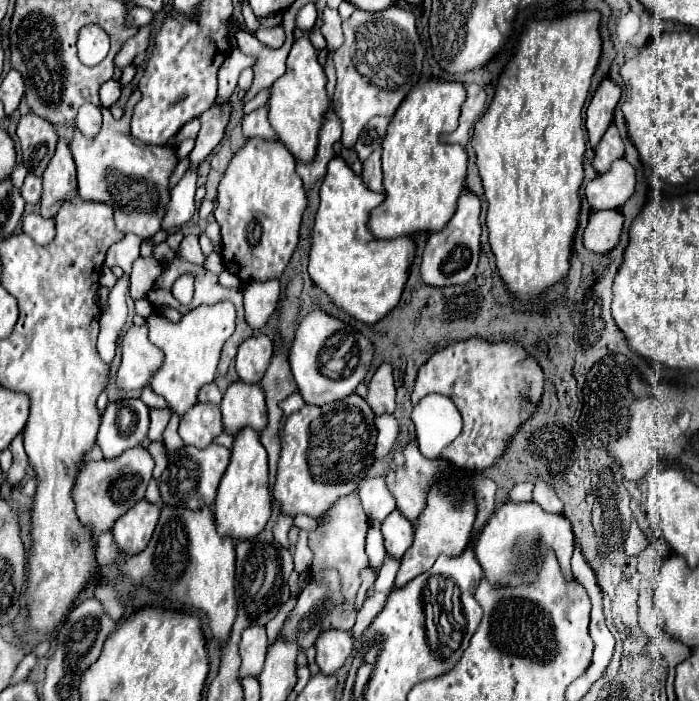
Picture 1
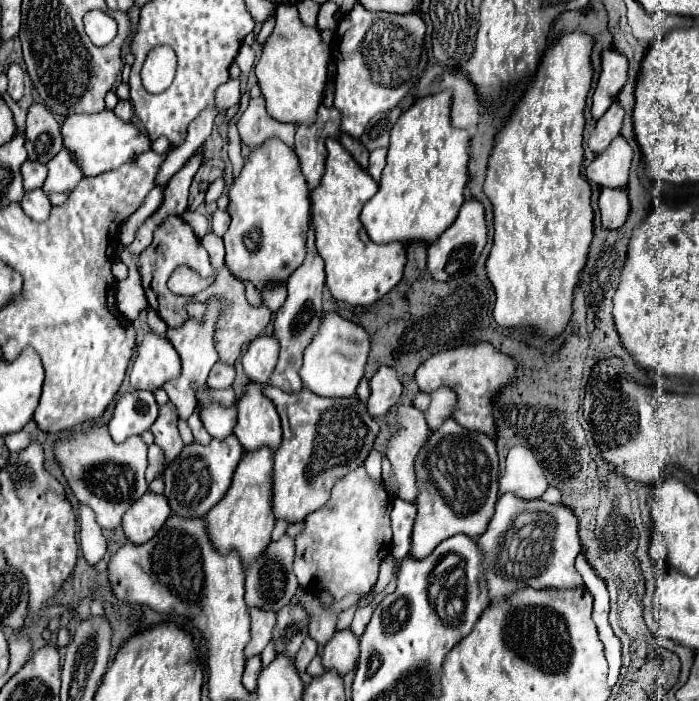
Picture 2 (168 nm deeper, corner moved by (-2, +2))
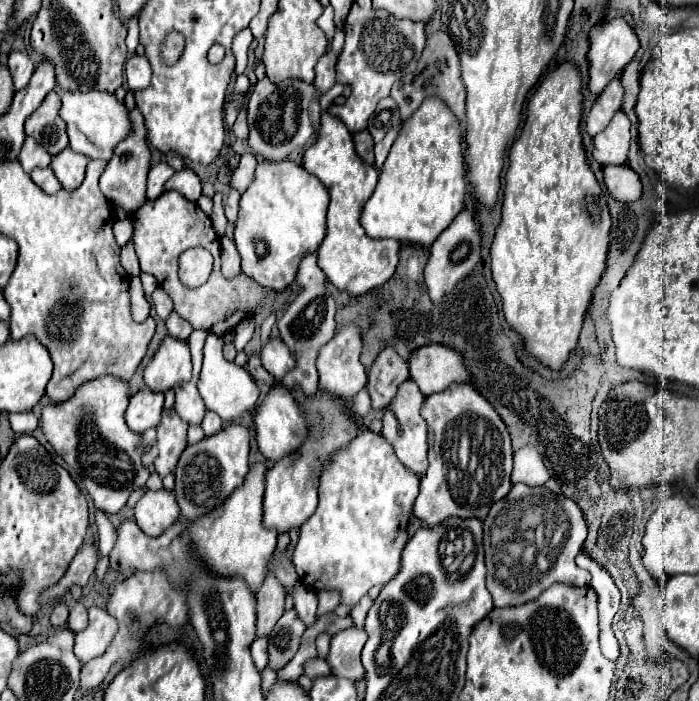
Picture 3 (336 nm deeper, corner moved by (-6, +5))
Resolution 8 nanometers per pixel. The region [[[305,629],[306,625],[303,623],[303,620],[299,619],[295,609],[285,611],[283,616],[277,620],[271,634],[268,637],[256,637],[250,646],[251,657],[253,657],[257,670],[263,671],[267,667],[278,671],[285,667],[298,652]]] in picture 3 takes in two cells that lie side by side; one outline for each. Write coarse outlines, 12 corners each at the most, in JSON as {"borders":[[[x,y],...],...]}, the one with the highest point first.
{"borders":[[[295,609],[268,636],[268,664],[281,670],[298,652],[306,625]],[[256,637],[250,653],[257,670],[268,664],[268,637]]]}

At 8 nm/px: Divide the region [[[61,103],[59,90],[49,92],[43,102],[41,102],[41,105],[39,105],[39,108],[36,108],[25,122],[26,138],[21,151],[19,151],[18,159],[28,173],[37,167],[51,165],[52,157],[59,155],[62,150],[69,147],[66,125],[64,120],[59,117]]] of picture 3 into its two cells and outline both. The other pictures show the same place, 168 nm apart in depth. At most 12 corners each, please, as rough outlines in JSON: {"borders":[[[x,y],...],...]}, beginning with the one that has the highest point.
{"borders":[[[59,90],[28,116],[26,136],[51,157],[69,147]],[[29,136],[18,159],[28,173],[52,162],[49,152]]]}

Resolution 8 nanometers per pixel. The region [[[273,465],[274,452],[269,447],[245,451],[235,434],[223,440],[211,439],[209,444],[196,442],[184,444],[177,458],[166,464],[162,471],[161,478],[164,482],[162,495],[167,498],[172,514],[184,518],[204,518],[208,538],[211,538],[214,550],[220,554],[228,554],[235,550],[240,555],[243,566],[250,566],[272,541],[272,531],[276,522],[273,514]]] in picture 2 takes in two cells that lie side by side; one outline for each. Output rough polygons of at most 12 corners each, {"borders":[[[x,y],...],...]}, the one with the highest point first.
{"borders":[[[235,434],[184,444],[161,474],[172,514],[204,518],[244,452]],[[245,451],[204,515],[245,567],[272,541],[274,452]]]}

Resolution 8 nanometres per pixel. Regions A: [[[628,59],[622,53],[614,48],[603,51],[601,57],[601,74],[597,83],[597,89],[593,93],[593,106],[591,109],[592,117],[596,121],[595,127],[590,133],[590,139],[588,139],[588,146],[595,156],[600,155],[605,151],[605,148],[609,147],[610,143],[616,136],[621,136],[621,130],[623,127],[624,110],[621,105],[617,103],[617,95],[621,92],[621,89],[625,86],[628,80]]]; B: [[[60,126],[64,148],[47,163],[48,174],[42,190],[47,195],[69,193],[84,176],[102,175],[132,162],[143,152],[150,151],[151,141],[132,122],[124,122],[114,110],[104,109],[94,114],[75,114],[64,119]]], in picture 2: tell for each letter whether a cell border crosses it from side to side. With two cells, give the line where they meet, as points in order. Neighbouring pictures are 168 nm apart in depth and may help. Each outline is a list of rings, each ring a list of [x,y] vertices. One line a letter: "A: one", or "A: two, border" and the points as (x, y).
A: two, border (616, 102), (605, 111), (598, 121)
B: two, border (64, 148), (75, 157), (84, 175)

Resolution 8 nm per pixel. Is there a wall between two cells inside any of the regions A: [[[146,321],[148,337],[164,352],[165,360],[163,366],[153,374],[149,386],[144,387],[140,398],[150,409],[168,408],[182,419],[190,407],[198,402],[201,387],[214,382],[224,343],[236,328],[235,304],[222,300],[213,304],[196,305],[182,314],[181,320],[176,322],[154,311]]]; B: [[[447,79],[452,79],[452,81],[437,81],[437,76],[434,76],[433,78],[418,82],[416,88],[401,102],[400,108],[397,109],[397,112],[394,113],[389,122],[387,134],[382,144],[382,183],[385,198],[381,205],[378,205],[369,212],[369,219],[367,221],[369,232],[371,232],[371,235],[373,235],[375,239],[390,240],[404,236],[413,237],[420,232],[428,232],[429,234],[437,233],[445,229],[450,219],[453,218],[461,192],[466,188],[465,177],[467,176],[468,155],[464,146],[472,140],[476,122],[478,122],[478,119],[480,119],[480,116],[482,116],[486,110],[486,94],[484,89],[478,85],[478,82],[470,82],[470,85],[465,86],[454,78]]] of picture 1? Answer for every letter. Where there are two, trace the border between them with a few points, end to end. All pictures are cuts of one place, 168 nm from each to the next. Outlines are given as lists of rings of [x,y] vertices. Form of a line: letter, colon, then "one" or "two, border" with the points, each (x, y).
A: two, border (149, 385), (167, 403), (168, 407)
B: two, border (466, 86), (465, 98), (460, 105), (457, 126), (448, 138), (463, 146)

